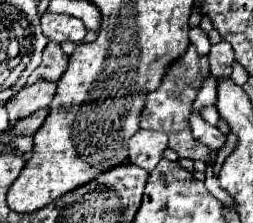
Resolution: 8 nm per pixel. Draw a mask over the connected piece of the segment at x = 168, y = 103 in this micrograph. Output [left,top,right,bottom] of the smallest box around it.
[139,45,209,161]

